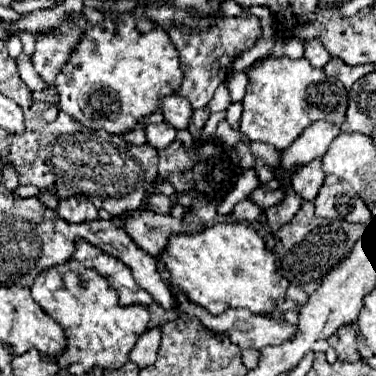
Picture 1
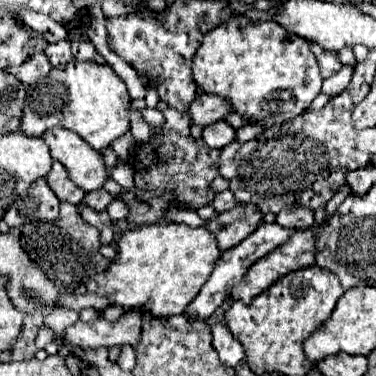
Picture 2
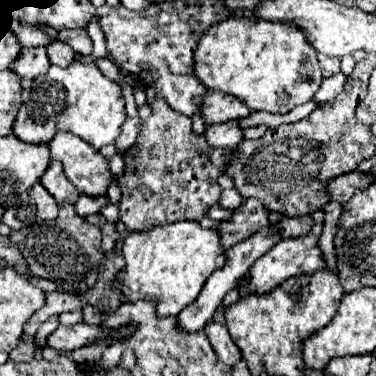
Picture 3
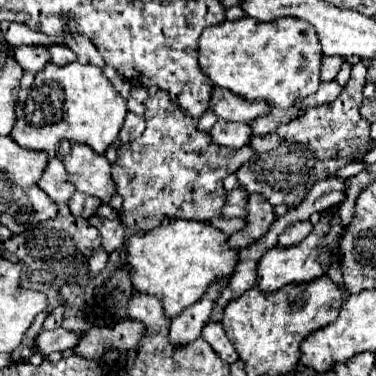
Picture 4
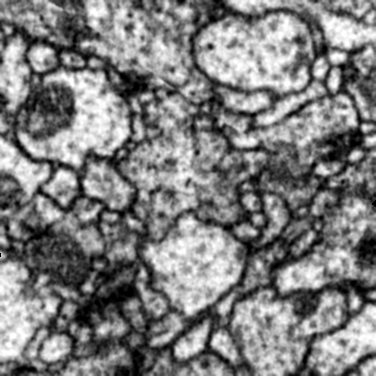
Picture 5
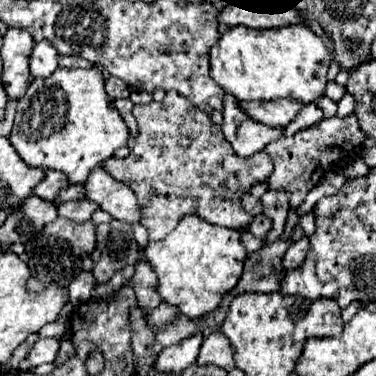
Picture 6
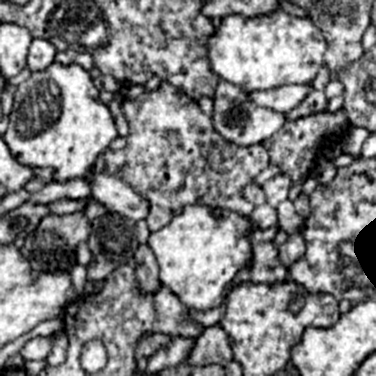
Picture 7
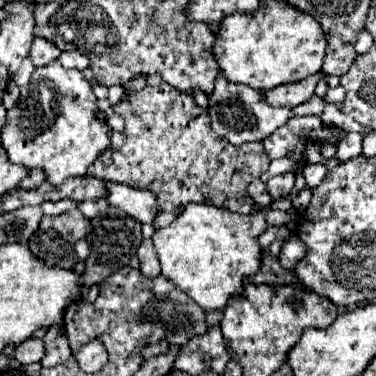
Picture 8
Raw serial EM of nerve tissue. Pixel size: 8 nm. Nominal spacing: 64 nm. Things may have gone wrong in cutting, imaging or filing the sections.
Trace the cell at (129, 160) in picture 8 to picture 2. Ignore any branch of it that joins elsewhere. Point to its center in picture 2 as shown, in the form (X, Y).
(171, 170)

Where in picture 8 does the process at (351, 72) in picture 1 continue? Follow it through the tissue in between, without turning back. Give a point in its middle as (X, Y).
(44, 52)

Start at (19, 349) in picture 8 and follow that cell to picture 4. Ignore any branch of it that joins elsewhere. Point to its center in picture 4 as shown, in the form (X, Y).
(59, 341)

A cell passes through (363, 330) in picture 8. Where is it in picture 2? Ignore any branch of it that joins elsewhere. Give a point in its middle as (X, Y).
(361, 317)

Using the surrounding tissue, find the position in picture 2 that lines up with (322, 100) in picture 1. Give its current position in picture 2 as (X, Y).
(53, 100)

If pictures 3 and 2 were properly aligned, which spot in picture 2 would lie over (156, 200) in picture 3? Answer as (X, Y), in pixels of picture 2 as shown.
(156, 200)

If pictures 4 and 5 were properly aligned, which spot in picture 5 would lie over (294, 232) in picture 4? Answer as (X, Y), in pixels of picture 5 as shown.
(302, 237)

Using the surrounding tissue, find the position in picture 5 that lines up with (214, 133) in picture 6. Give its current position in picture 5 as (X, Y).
(217, 130)

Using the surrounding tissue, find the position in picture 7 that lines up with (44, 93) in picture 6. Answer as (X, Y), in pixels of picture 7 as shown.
(38, 88)

